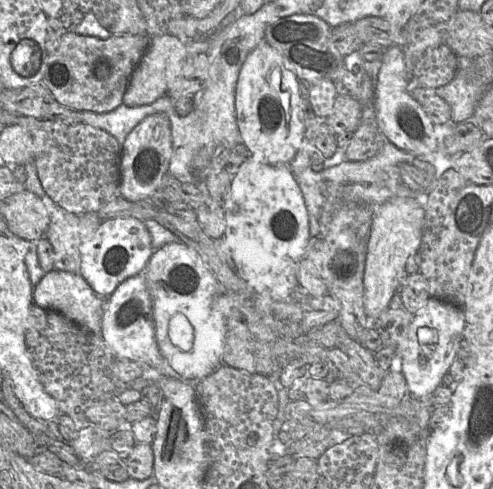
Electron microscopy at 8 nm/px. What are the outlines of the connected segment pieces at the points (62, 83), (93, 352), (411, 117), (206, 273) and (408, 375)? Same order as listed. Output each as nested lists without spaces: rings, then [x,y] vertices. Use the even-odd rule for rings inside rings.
[[[67,29],[57,49],[47,55],[41,83],[65,107],[77,111],[111,111],[123,102],[129,79],[148,43],[146,34],[113,34],[101,39]]]
[[[35,304],[26,326],[26,348],[44,390],[56,401],[61,414],[70,416],[75,425],[83,421],[88,408],[108,399],[117,399],[126,389],[141,392],[164,377],[156,369],[144,366],[139,378],[128,383],[118,380],[113,374],[116,355],[101,335],[93,335],[59,312]]]
[[[399,45],[386,48],[375,84],[374,101],[377,127],[385,140],[400,150],[416,155],[431,157],[438,150],[435,124],[421,104],[410,93],[410,81],[405,65],[404,50]]]
[[[180,240],[154,250],[143,277],[152,301],[155,337],[162,356],[182,380],[201,381],[223,362],[227,332],[215,275],[198,252]]]
[[[429,298],[413,315],[408,332],[408,347],[402,352],[401,372],[406,380],[407,394],[427,399],[440,385],[441,378],[456,359],[459,341],[465,327],[465,315],[461,307],[449,302]]]

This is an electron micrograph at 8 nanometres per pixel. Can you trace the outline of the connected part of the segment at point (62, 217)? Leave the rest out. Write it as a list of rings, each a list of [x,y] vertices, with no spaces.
[[[106,204],[99,206],[96,211],[83,213],[72,213],[61,206],[49,211],[50,221],[44,238],[52,246],[55,269],[80,273],[81,247],[101,224],[98,211]]]

